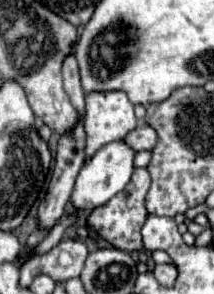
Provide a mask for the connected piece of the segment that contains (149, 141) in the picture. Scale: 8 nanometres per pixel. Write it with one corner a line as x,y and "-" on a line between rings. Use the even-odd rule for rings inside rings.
143,124
141,128
137,126
135,130
131,130
125,136
125,144
131,144
131,148
135,148
135,152
153,150
153,146
157,144
157,132
147,124

